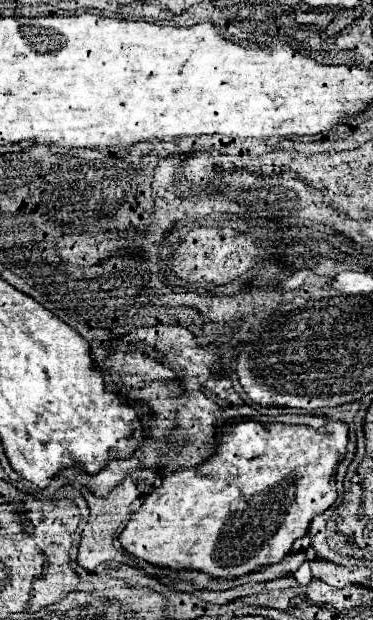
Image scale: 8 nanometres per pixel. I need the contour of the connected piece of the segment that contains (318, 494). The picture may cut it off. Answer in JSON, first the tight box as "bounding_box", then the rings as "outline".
{"bounding_box":[118,420,348,578],"outline":[[[240,420],[216,436],[214,452],[202,464],[198,464],[194,468],[178,468],[174,472],[166,472],[166,476],[162,478],[162,484],[146,496],[140,510],[134,512],[132,518],[128,520],[126,528],[118,536],[120,544],[126,552],[134,554],[136,558],[142,558],[148,564],[156,564],[156,566],[164,566],[164,568],[202,570],[202,572],[208,572],[210,576],[216,576],[216,578],[236,578],[236,576],[260,570],[262,566],[280,562],[290,552],[294,540],[302,538],[308,532],[312,518],[334,504],[334,500],[336,500],[336,478],[334,478],[334,474],[336,474],[336,466],[346,456],[346,446],[348,446],[348,424],[346,422],[334,422],[334,424],[326,424],[322,428],[312,428],[312,426],[296,426],[296,424],[260,424],[254,420]]]}

